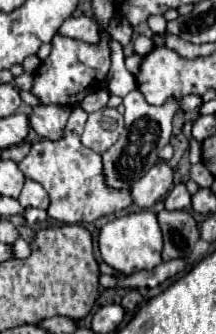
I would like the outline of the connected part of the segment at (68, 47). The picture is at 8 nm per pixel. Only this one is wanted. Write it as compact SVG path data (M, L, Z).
M55 34L51 42L51 54L41 62L41 66L35 72L31 94L39 98L41 104L61 104L61 106L77 106L89 92L101 90L107 86L107 74L109 74L109 48L107 40L101 34L99 46L85 44L81 40Z

